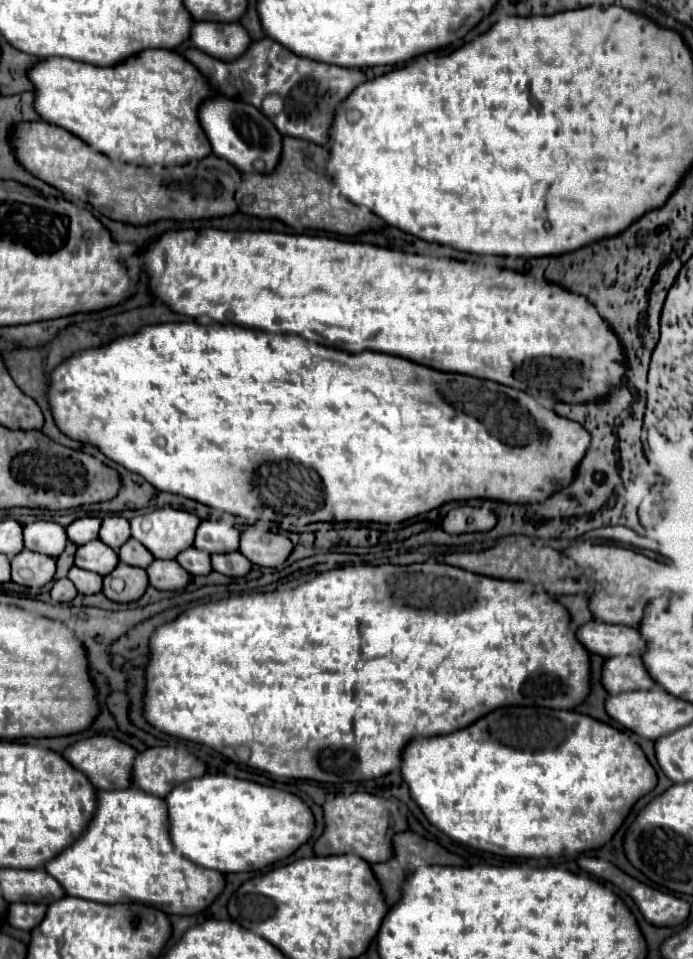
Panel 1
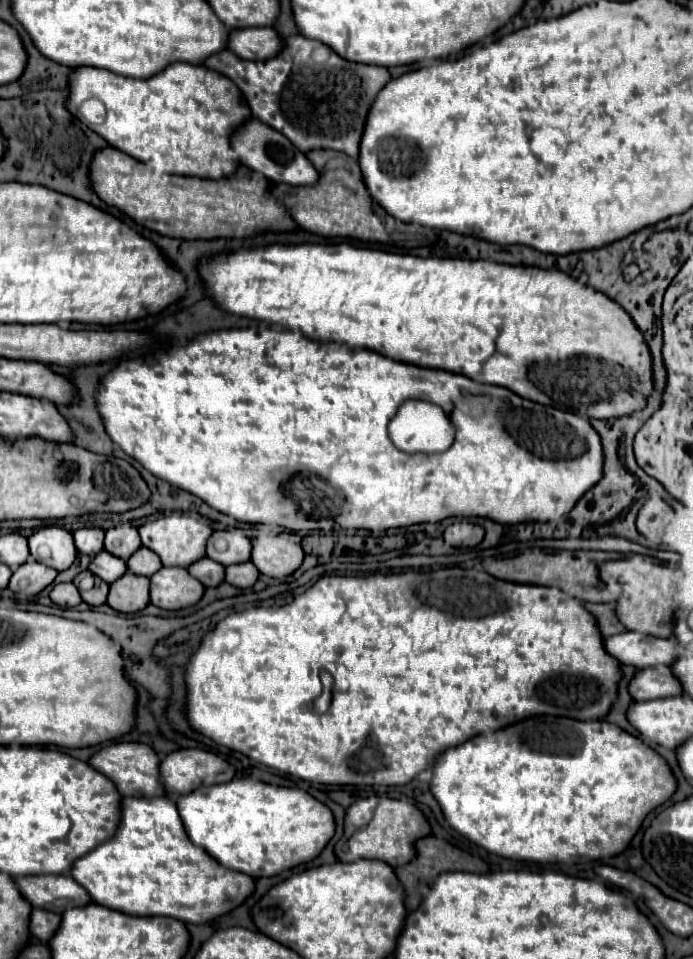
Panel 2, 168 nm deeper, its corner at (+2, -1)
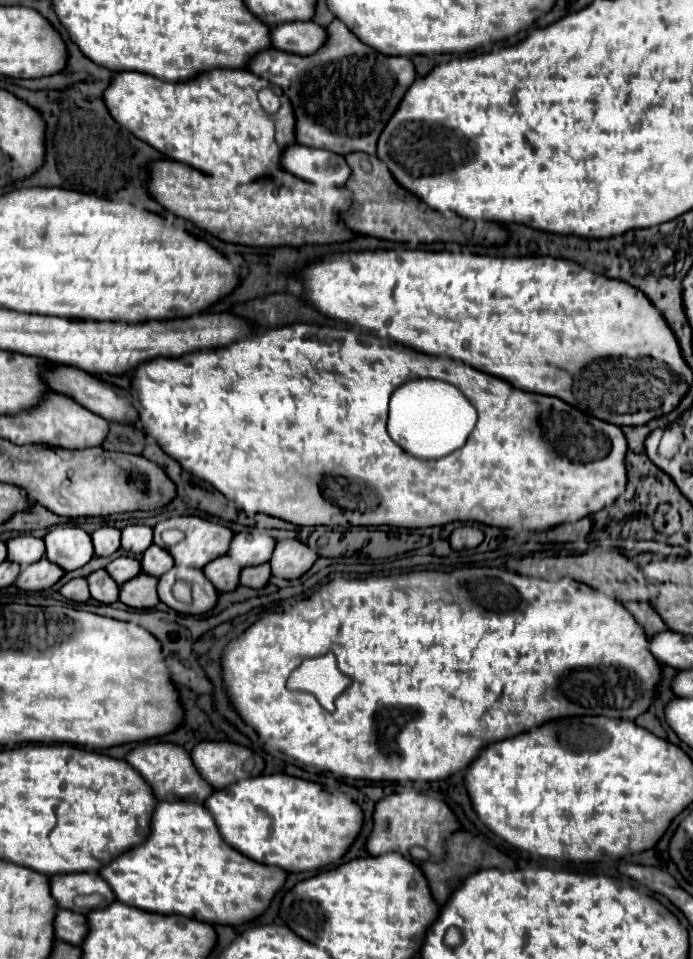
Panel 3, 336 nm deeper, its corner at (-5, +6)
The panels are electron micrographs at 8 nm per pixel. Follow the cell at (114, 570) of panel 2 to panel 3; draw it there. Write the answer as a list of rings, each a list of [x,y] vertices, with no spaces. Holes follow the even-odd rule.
[[[118,556],[118,558],[114,558],[114,560],[106,566],[106,572],[108,572],[118,584],[124,584],[126,580],[134,578],[134,576],[140,572],[140,562],[138,562],[136,558]]]

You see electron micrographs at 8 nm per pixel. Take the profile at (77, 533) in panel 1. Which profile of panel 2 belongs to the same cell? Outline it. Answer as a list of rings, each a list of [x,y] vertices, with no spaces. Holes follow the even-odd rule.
[[[79,529],[73,533],[75,537],[75,545],[77,545],[77,551],[79,553],[85,553],[85,555],[97,555],[103,551],[103,539],[105,539],[105,531],[103,529]]]

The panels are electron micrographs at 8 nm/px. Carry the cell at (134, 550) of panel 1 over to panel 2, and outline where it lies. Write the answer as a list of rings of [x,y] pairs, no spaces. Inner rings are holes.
[[[141,547],[139,551],[135,551],[135,555],[131,555],[131,559],[127,559],[127,567],[135,575],[151,577],[153,573],[157,573],[163,567],[163,563],[161,563],[159,555],[155,555],[147,547]]]

